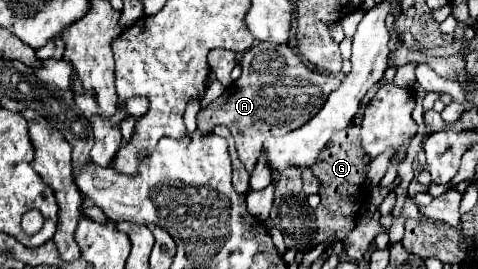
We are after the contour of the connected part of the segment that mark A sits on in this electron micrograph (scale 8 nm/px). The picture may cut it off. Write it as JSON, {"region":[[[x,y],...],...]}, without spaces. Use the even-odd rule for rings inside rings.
{"region":[[[256,43],[242,53],[240,67],[240,79],[230,83],[216,101],[198,113],[198,129],[212,131],[216,125],[226,125],[234,135],[236,147],[240,147],[240,161],[246,171],[252,173],[260,157],[262,143],[268,137],[286,135],[302,127],[302,123],[306,123],[306,119],[326,103],[326,95],[338,87],[340,77],[308,69],[298,53],[288,45],[278,43]]]}

